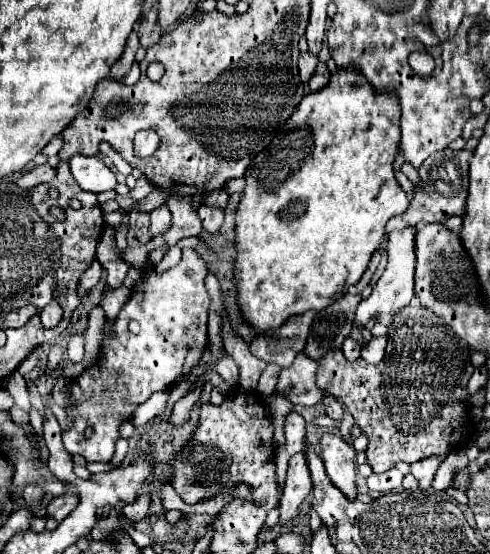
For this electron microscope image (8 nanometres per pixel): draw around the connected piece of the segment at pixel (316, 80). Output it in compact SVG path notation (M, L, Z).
M318 63L316 73L312 75L312 79L310 79L308 87L310 87L312 91L320 91L322 87L326 87L326 85L328 85L328 81L330 81L330 71L328 71L328 67L326 67L324 63Z

